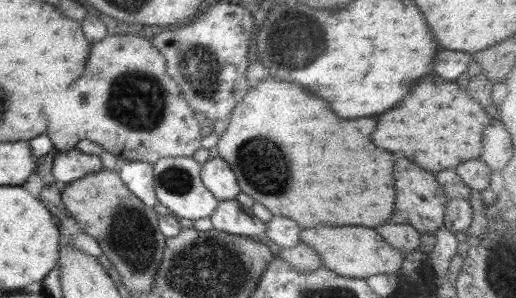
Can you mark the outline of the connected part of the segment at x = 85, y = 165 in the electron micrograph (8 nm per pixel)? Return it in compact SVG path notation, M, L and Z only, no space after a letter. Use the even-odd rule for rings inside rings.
M74 148L68 151L56 151L51 164L50 172L53 178L65 185L102 168L98 156L83 154Z

